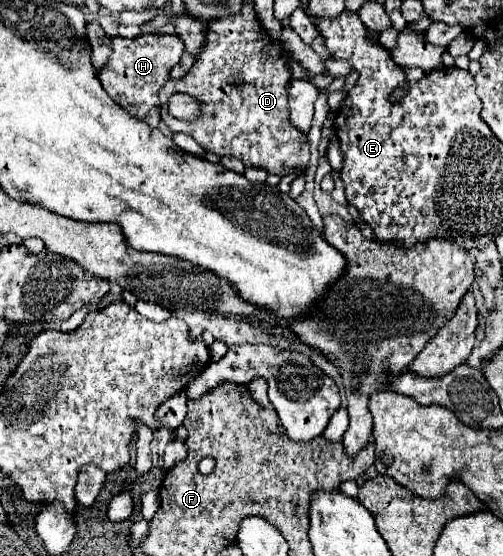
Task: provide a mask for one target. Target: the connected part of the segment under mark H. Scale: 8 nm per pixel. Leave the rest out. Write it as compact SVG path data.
M146 33L138 39L124 39L112 37L112 55L108 65L100 71L100 83L106 93L126 109L134 119L156 127L160 123L160 105L158 105L158 91L170 79L172 67L180 61L184 49L182 41L172 35L160 33Z

